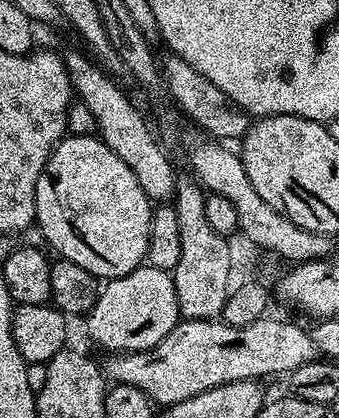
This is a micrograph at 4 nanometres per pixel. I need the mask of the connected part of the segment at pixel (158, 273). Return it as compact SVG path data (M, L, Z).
M149 264L138 266L119 278L109 279L99 289L98 299L84 318L91 340L110 350L106 352L111 355L150 350L160 344L179 321L173 273Z

